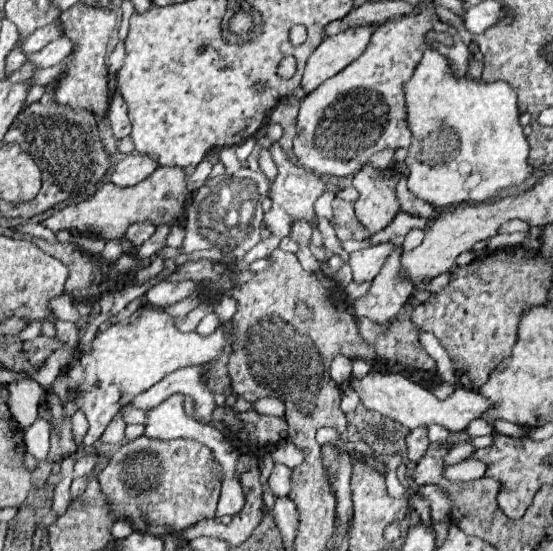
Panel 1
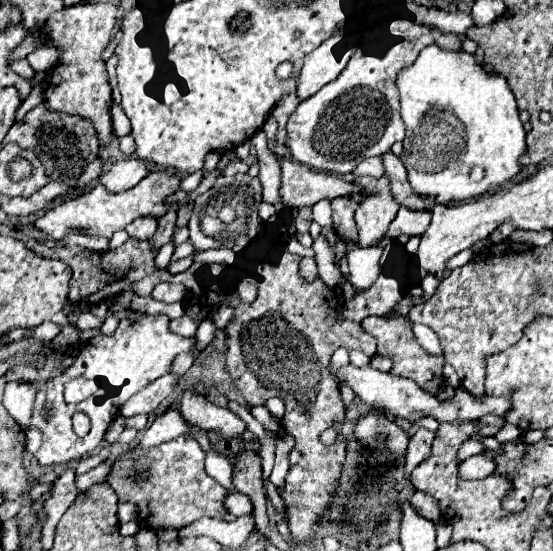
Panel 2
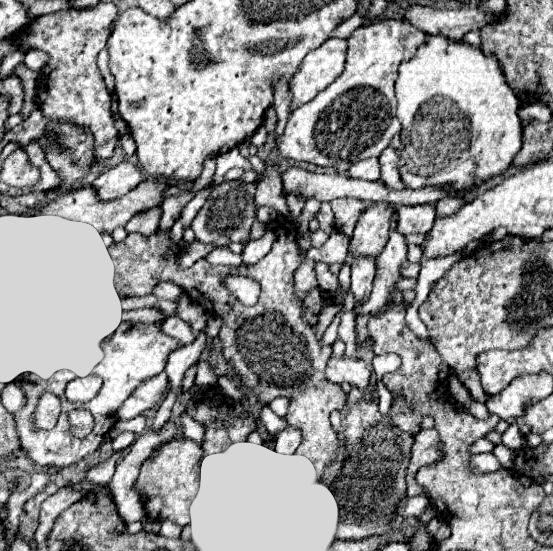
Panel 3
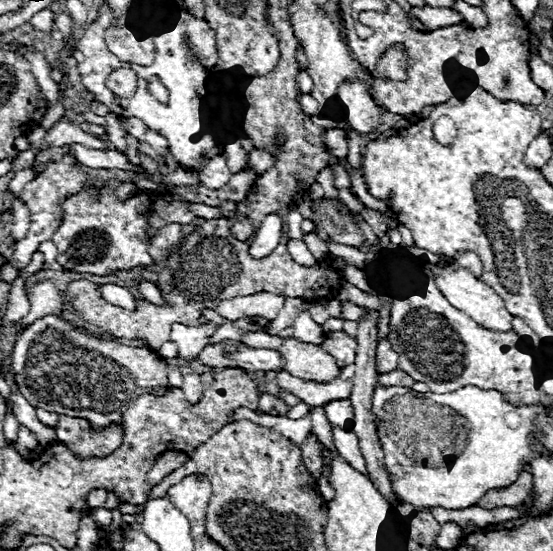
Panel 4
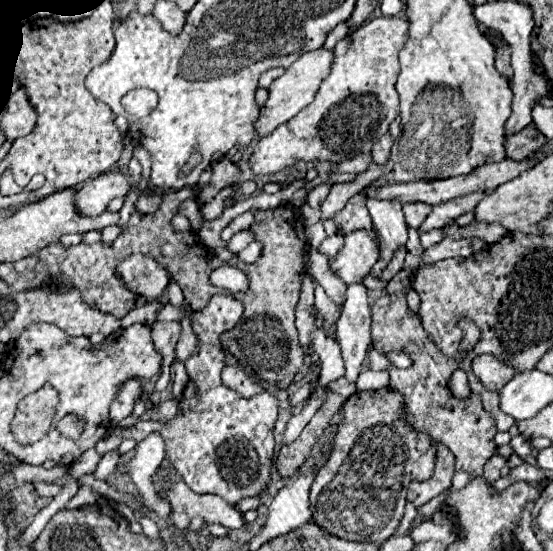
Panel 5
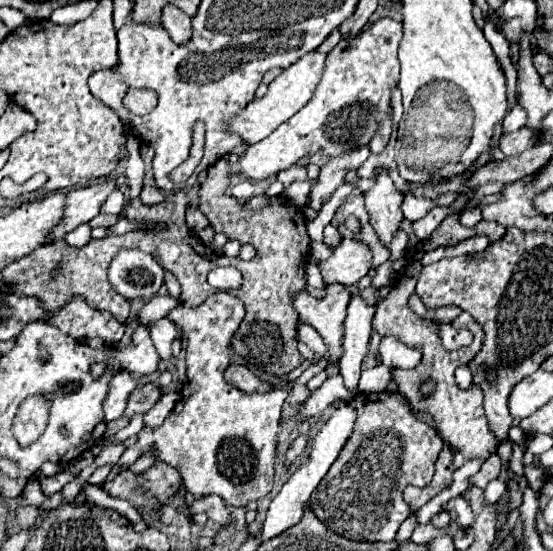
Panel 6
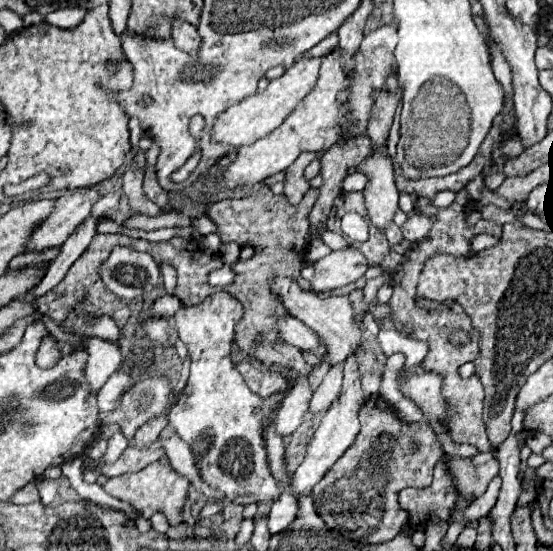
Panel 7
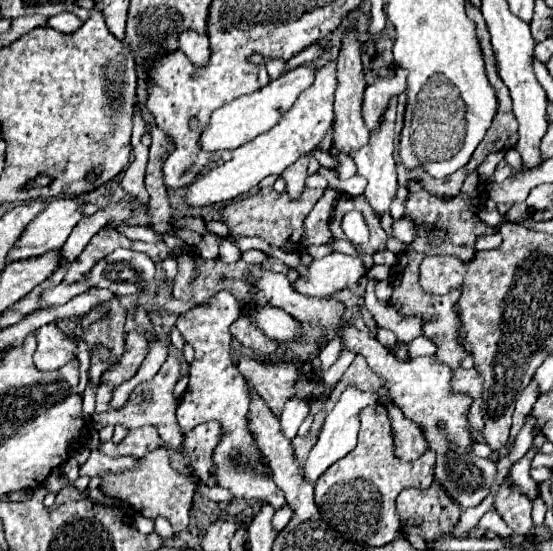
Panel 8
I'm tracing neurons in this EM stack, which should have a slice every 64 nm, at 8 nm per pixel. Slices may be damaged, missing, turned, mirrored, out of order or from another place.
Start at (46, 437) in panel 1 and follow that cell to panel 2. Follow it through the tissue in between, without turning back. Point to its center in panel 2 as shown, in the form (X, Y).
(34, 438)

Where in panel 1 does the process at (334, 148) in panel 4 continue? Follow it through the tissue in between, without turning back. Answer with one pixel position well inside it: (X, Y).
(141, 232)

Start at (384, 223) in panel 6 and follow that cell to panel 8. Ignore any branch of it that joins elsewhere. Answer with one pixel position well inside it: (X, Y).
(376, 162)

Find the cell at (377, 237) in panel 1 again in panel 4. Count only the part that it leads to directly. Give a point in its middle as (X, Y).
(338, 414)

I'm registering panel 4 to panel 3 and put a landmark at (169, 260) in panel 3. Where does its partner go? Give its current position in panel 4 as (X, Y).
(288, 168)

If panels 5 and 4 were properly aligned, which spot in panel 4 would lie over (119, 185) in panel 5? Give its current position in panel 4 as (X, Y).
(361, 115)

